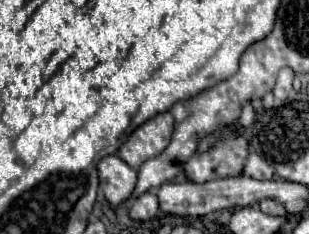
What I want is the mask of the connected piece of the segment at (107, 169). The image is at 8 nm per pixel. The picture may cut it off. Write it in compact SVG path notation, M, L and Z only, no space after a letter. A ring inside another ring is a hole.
M108 155L98 163L100 187L112 205L122 205L132 197L136 187L136 169L128 167L120 157Z

